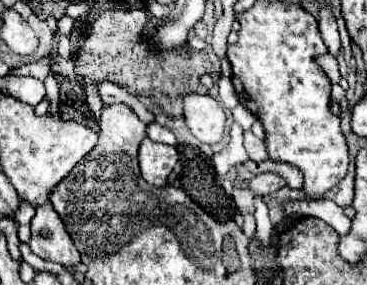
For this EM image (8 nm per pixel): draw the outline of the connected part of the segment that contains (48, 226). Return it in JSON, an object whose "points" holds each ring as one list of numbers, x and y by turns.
{"points":[[53,206,37,208,37,214,31,220,31,250,43,260,57,262,65,268,73,268,81,262,79,250,75,248,65,224]]}

